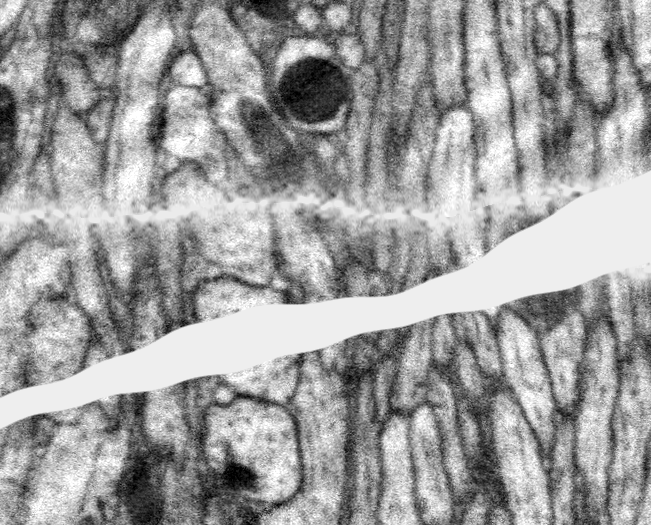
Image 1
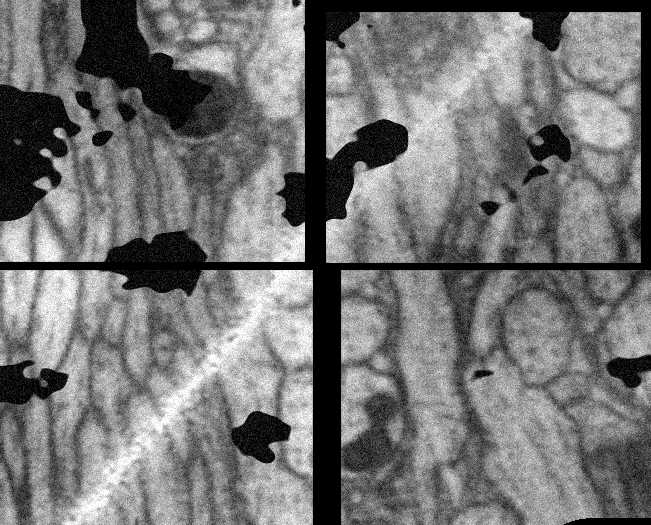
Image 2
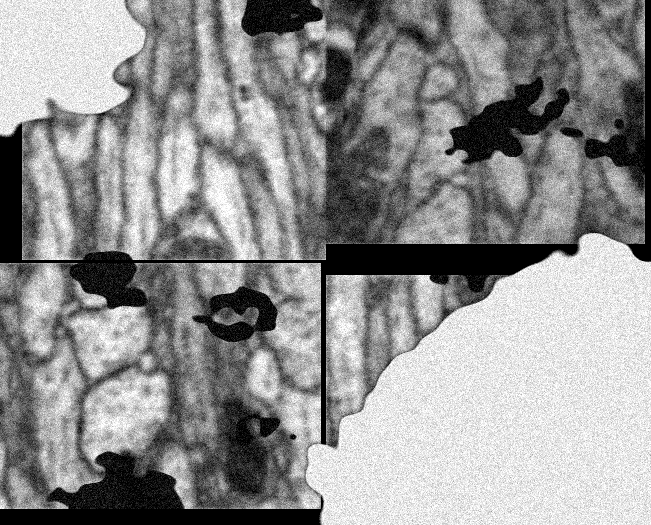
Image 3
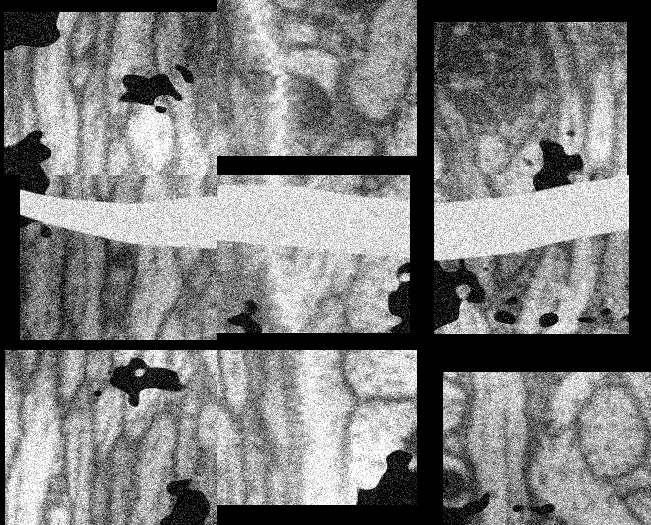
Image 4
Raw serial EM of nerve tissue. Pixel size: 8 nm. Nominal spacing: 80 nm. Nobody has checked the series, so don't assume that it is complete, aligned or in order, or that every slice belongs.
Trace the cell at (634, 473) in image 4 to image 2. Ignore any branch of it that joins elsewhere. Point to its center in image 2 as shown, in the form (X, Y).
(571, 386)

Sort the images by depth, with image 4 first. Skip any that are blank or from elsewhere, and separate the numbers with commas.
4, 2, 1, 3

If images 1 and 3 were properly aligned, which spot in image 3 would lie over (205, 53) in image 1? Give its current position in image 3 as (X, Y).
(423, 61)

